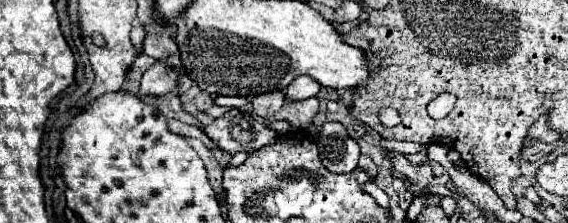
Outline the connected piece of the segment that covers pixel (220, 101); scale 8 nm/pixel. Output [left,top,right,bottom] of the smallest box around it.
[216,95,248,107]

